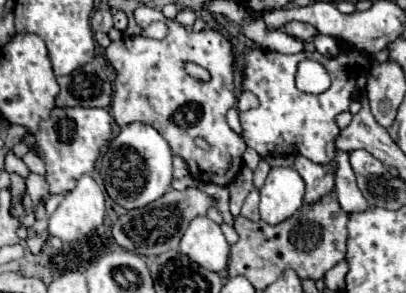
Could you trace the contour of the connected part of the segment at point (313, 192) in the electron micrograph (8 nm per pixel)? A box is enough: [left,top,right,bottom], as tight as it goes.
[294,156,334,204]

